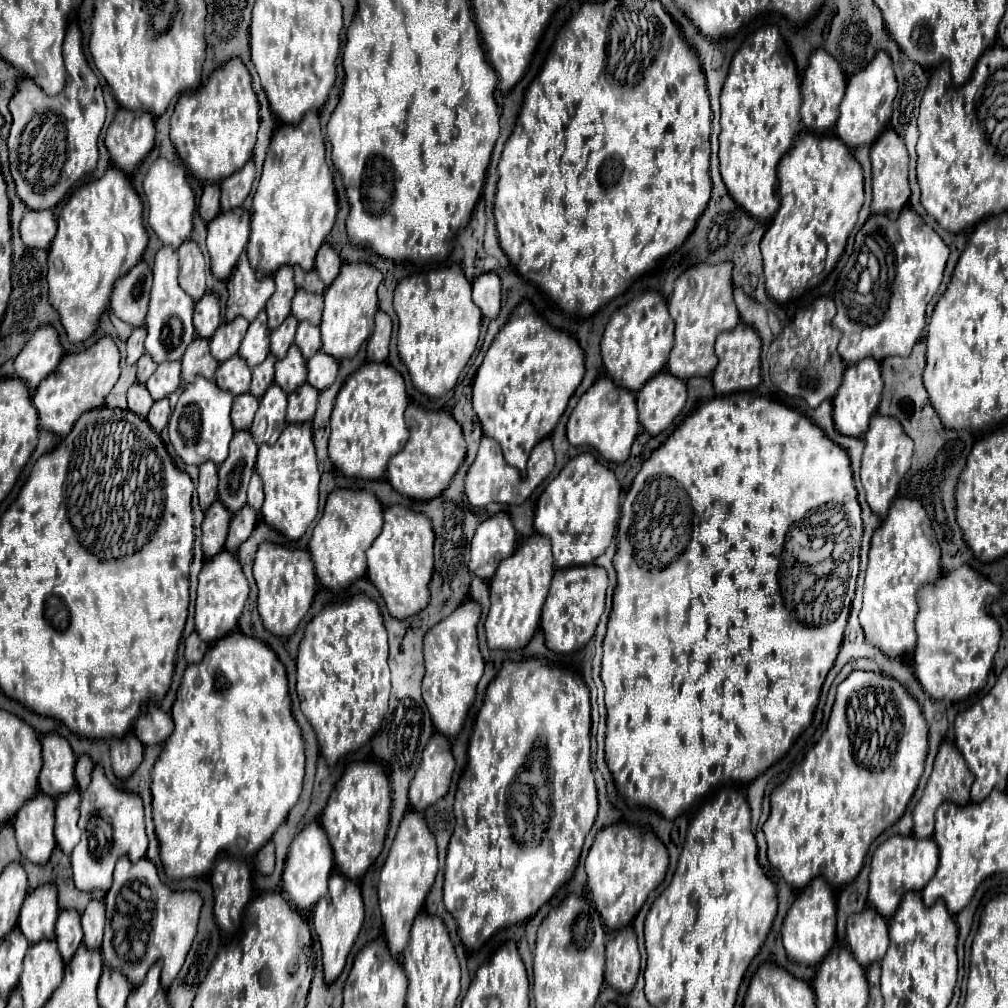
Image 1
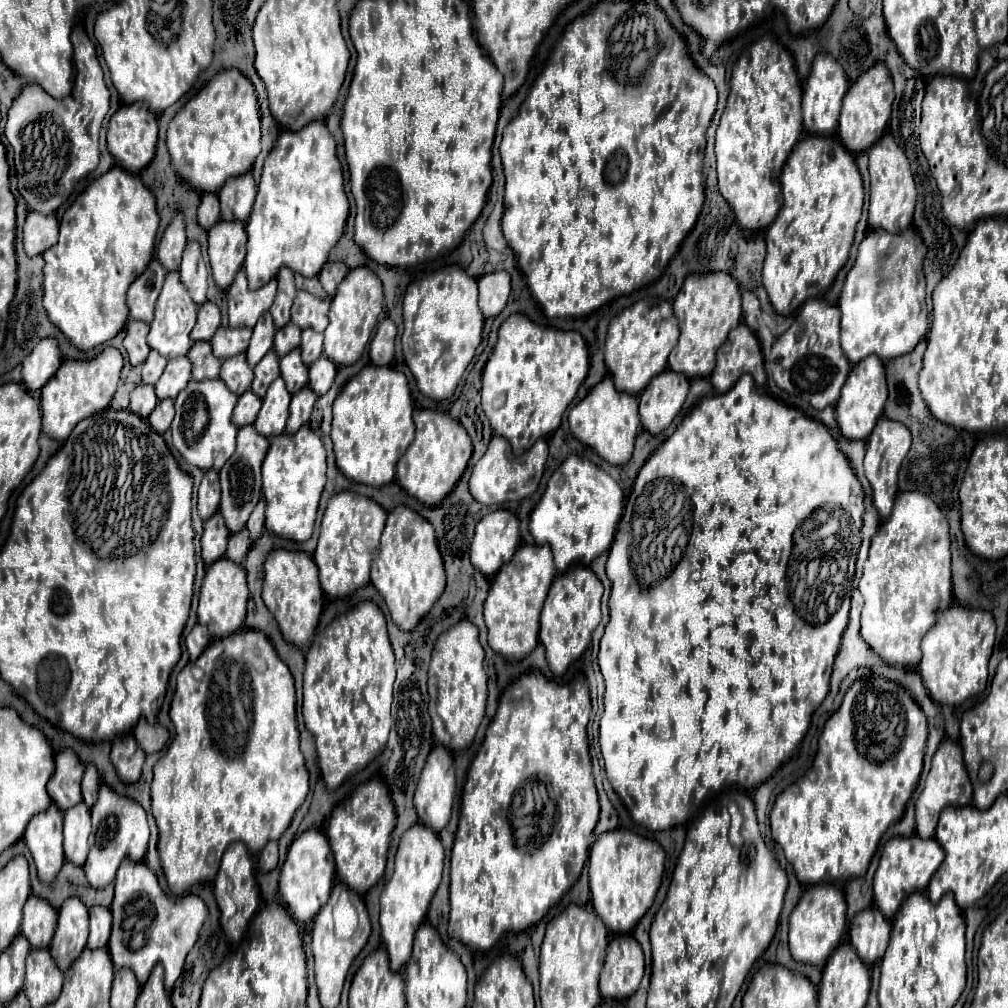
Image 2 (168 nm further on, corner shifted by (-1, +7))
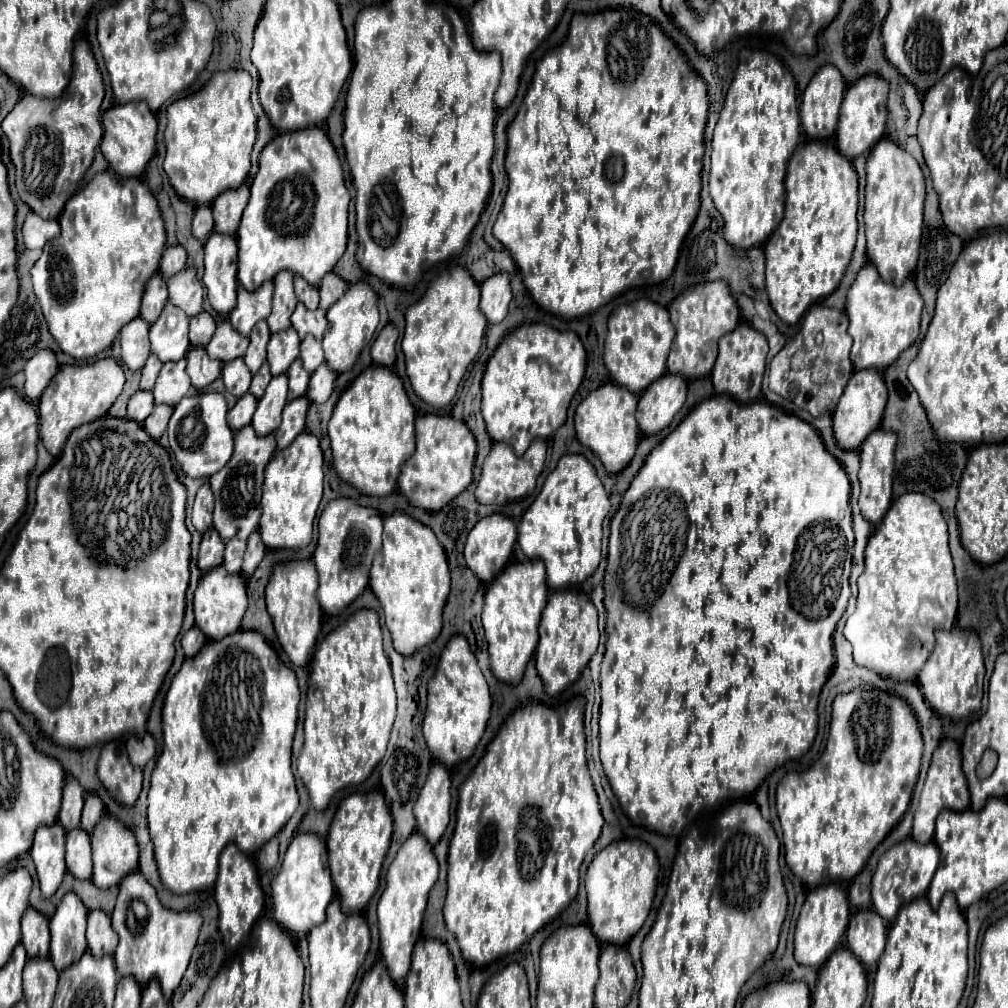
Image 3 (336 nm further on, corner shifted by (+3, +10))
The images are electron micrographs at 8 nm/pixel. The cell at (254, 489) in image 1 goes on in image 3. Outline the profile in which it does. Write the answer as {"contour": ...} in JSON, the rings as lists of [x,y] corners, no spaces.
{"contour":[[[254,531],[254,533],[250,535],[250,539],[248,539],[248,549],[246,549],[244,561],[242,561],[242,575],[244,575],[246,579],[252,577],[252,573],[256,571],[258,563],[260,563],[262,557],[264,557],[264,553],[266,553],[266,547],[264,547],[264,543],[262,543],[262,539],[260,539],[260,533]]]}

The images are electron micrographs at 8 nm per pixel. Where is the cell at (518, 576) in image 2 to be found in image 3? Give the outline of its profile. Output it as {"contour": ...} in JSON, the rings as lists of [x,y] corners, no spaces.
{"contour":[[[524,561],[508,565],[488,587],[484,597],[482,625],[488,641],[490,669],[496,679],[518,685],[528,661],[538,645],[538,623],[548,601],[546,569],[542,561]]]}

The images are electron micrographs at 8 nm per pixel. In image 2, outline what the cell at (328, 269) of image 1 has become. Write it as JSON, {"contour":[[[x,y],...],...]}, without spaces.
{"contour":[[[328,260],[326,264],[324,264],[324,268],[322,268],[322,272],[318,274],[318,278],[320,278],[320,282],[322,282],[322,286],[324,286],[324,290],[328,292],[328,296],[332,298],[334,296],[334,292],[336,292],[336,286],[344,280],[344,276],[348,274],[348,266],[344,264],[344,262],[334,262],[334,260]]]}

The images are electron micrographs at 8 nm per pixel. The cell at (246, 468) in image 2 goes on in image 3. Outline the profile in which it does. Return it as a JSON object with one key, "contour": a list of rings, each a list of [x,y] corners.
{"contour":[[[248,425],[234,433],[234,455],[224,469],[210,477],[210,487],[214,493],[214,529],[218,529],[224,541],[238,537],[248,539],[250,533],[258,527],[260,499],[262,499],[262,483],[264,483],[264,469],[276,451],[274,435],[258,437],[254,429]]]}

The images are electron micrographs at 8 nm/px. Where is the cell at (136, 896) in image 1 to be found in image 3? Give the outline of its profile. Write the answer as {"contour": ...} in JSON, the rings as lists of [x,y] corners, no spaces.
{"contour":[[[138,871],[126,875],[120,883],[120,893],[116,909],[112,913],[112,927],[116,929],[120,943],[114,953],[116,969],[120,977],[132,975],[140,985],[150,979],[160,979],[162,993],[168,999],[172,991],[180,985],[184,971],[190,963],[194,945],[198,943],[198,933],[202,927],[202,917],[198,911],[172,911],[166,909],[156,889]]]}

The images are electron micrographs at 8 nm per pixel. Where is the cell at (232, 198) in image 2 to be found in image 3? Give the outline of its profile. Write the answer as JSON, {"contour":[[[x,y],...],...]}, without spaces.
{"contour":[[[244,183],[238,189],[228,189],[216,197],[214,209],[214,231],[234,237],[240,225],[240,217],[250,199],[250,187]]]}

